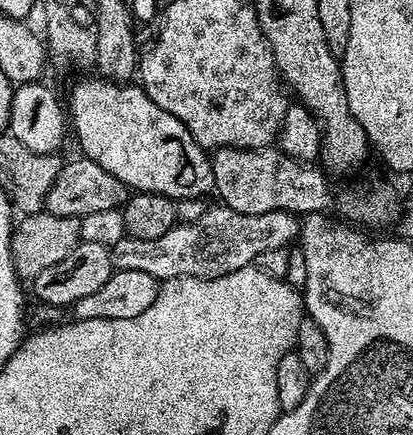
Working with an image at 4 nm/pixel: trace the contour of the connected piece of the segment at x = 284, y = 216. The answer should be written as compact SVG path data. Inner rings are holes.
M222 204L212 205L197 220L179 222L157 240L124 237L109 247L111 265L125 272L149 272L160 280L169 278L220 278L255 263L257 256L273 248L290 247L299 237L300 219L287 210L249 216Z

